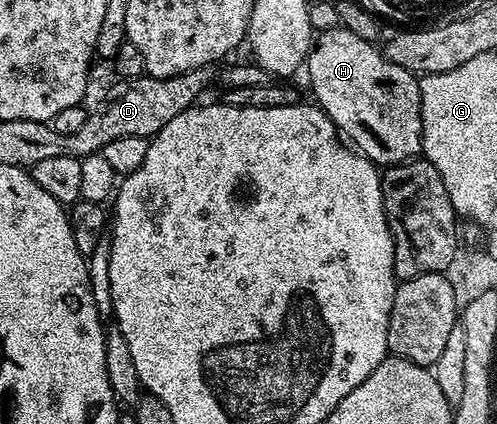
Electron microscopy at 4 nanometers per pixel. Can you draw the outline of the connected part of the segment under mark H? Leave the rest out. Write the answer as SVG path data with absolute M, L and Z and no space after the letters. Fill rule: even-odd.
M343 26L319 33L318 39L312 45L312 51L308 54L307 72L308 80L312 83L312 92L316 95L315 103L336 123L337 129L373 164L377 166L402 164L406 160L413 159L421 151L420 81L410 70L387 60L383 51L373 41L364 40Z

